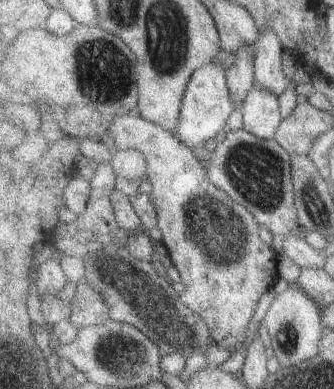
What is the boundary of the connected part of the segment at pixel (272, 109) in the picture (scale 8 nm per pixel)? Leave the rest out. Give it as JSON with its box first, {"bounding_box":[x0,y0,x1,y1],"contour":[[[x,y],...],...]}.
{"bounding_box":[240,82,284,139],"contour":[[[256,82],[240,109],[244,115],[246,131],[262,139],[276,138],[277,131],[284,121],[280,96],[277,93],[259,87]]]}

